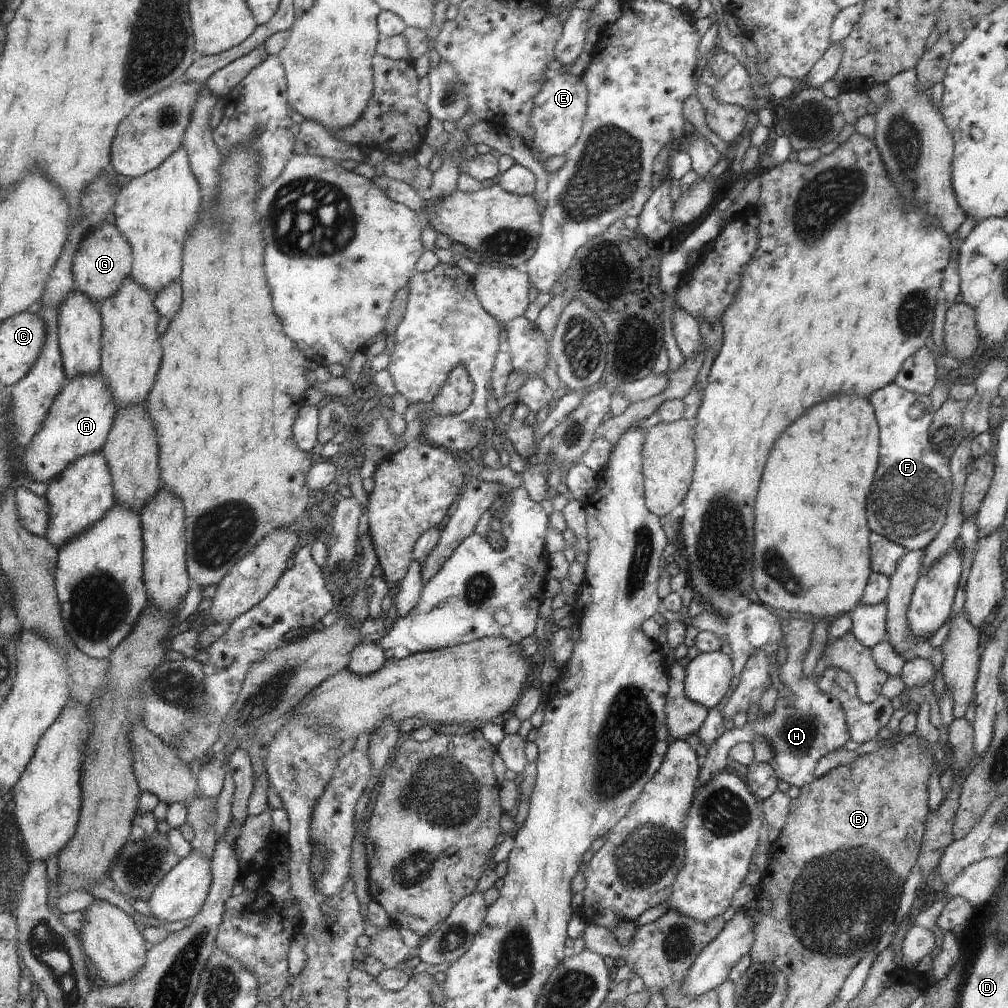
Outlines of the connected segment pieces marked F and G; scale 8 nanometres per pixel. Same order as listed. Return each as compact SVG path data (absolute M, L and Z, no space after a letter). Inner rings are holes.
M895 383L888 384L875 390L868 398L875 415L878 426L879 464L873 476L873 482L869 486L867 498L865 498L865 514L869 530L883 536L902 546L907 551L923 550L936 536L943 526L947 510L949 493L951 488L951 472L949 472L949 459L943 458L932 450L929 444L929 423L934 410L931 406L929 395L911 394L907 390L899 388ZM915 402L921 402L923 416L921 418L909 418L907 408Z
M103 222L93 228L81 242L73 258L73 274L76 278L76 290L87 294L98 304L117 294L124 286L125 280L132 276L134 256L128 239L115 224Z

